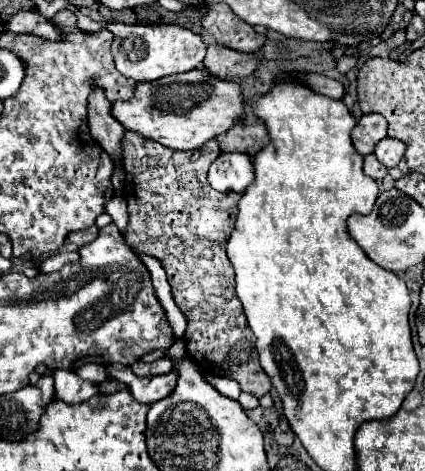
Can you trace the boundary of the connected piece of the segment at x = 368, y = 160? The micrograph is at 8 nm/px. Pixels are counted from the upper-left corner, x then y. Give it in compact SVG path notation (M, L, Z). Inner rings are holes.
M373 153L365 157L363 171L365 171L365 175L369 175L369 177L371 177L371 179L375 179L375 181L381 181L381 179L387 175L387 169L377 161L377 157L375 157Z

